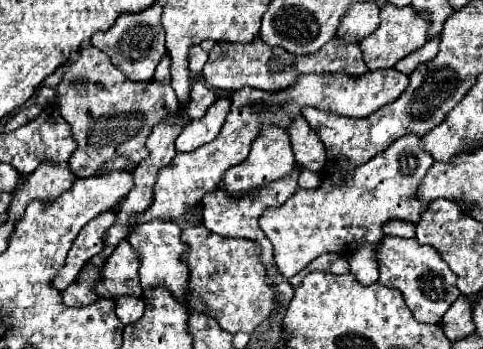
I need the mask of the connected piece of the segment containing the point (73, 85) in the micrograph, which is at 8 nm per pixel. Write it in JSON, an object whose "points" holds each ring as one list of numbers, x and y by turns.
{"points":[[82,45,78,55,64,63,64,75,56,91,60,95,60,113,70,123,78,143,78,149,68,161,76,179,100,173,102,165,114,157,126,157,138,165,148,155,144,143,152,127,178,109,178,99,170,85,130,81,94,45]]}

